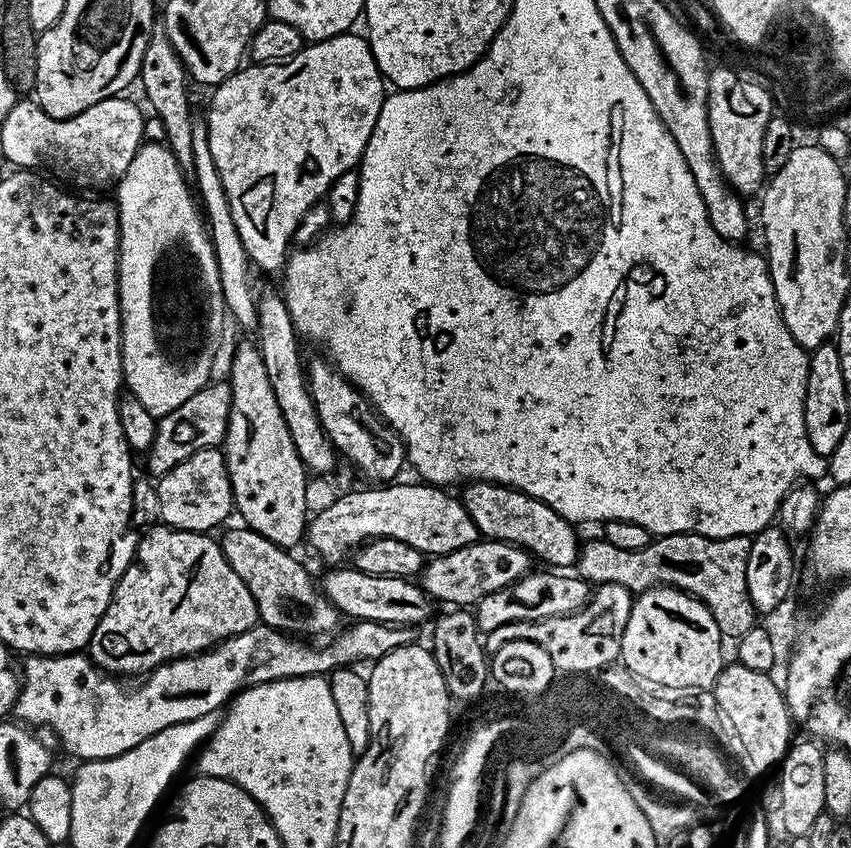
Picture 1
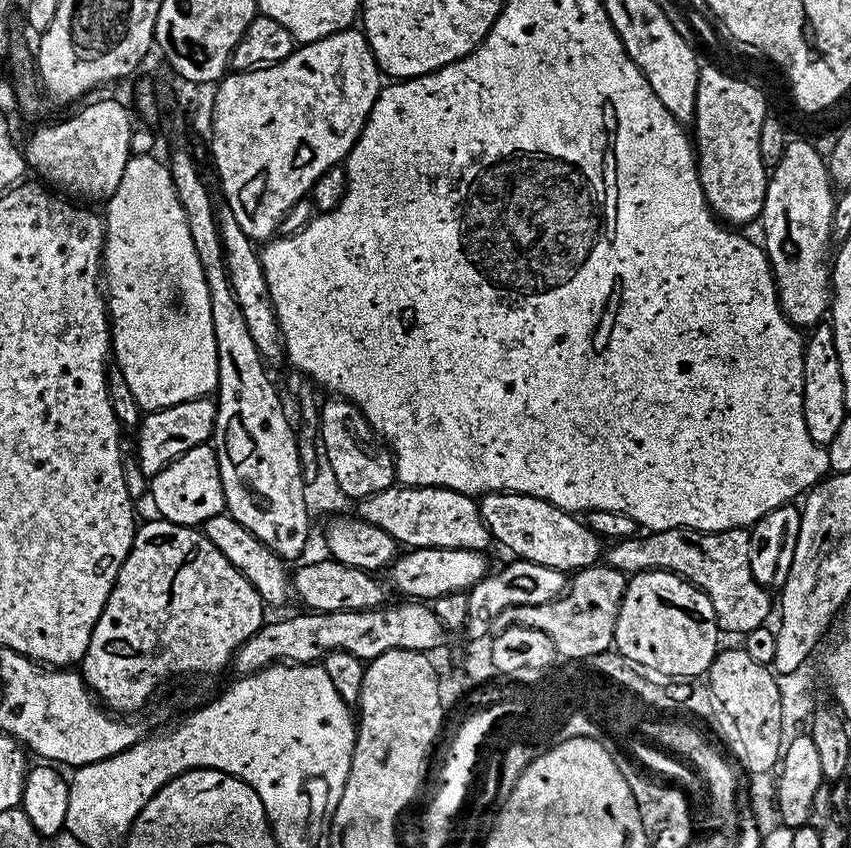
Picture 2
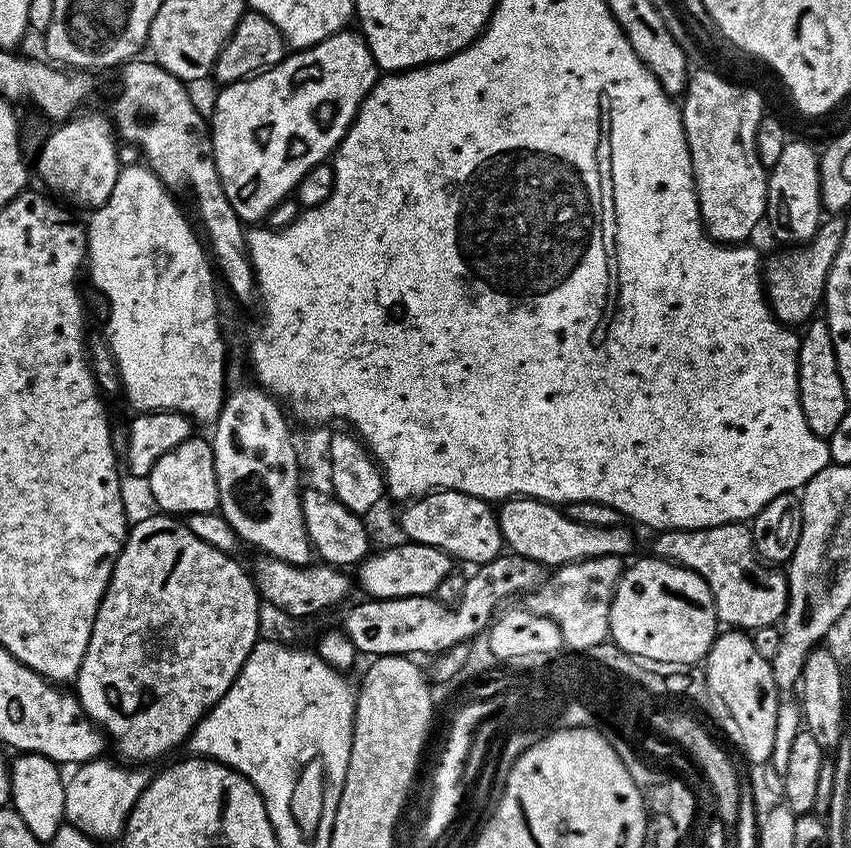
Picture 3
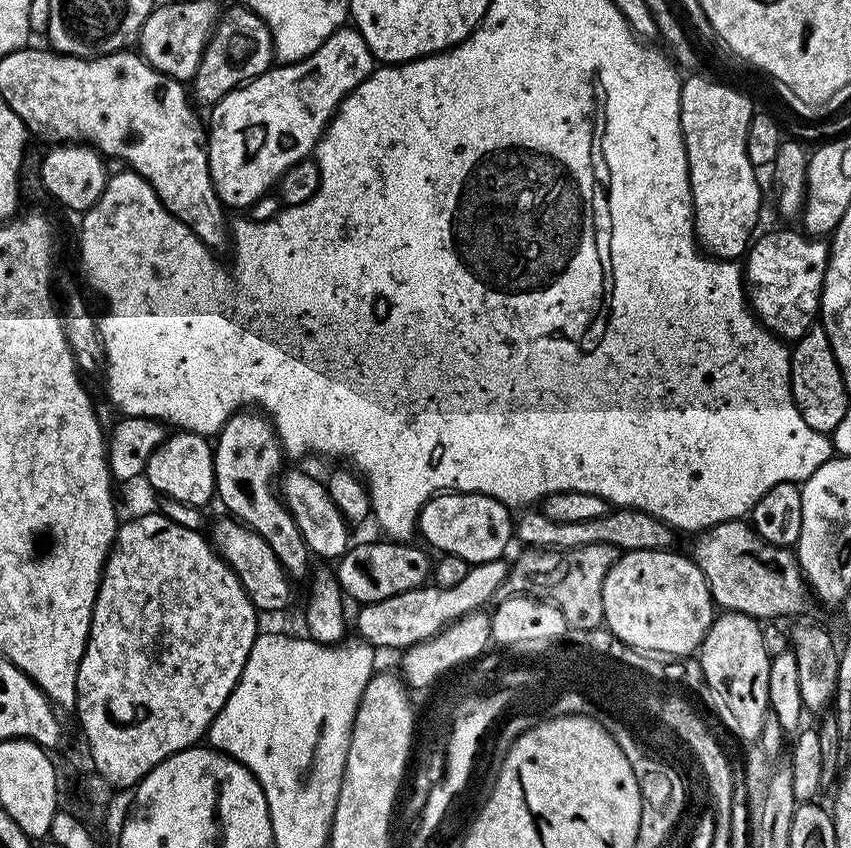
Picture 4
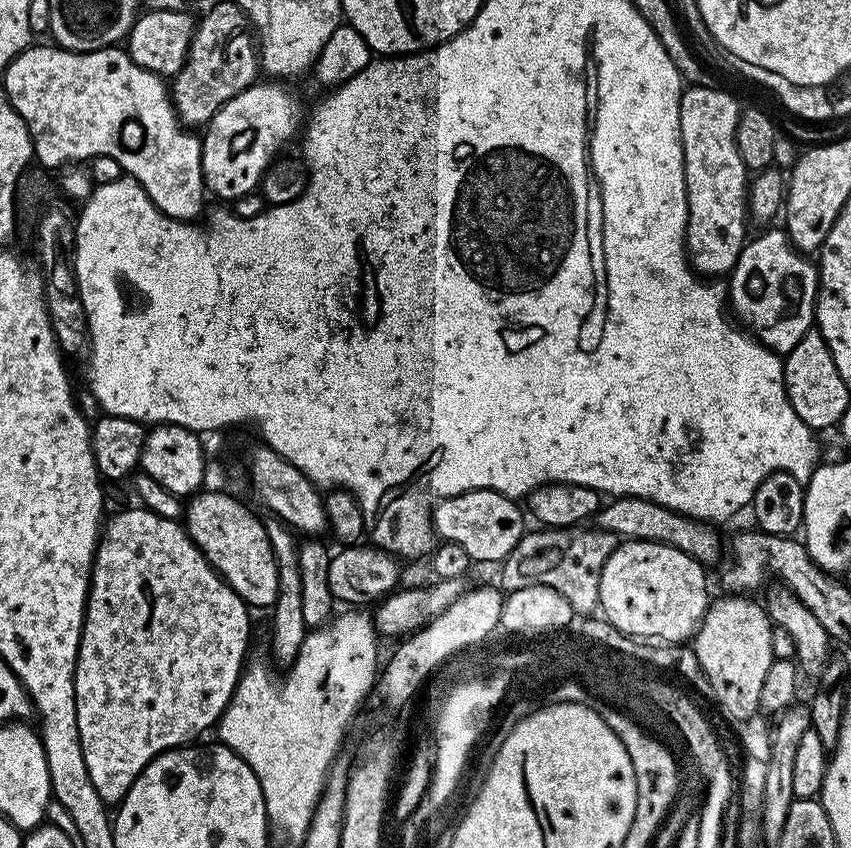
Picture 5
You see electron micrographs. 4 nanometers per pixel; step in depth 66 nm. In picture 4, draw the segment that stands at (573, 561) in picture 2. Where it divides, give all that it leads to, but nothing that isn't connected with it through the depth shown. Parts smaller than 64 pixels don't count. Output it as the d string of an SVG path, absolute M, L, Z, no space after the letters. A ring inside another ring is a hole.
M616 508L590 521L559 524L551 521L540 510L524 510L514 524L514 536L529 548L577 548L591 544L609 544L621 553L634 550L668 550L673 547L677 533L666 522L637 508Z

